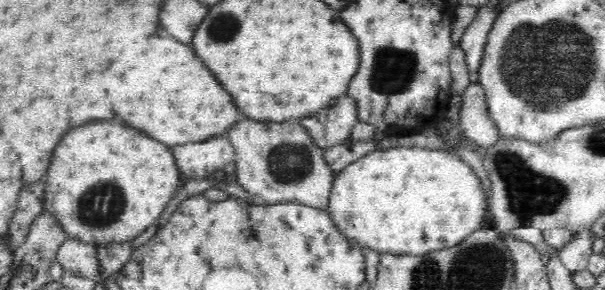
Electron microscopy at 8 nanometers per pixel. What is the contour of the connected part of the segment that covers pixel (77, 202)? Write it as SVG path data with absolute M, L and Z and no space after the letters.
M96 121L74 127L58 143L43 177L44 209L54 216L58 226L69 238L98 247L100 244L130 243L142 235L162 215L164 207L180 187L181 173L174 163L172 151L144 133L120 125L118 121Z

